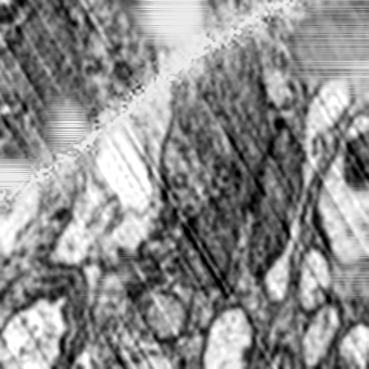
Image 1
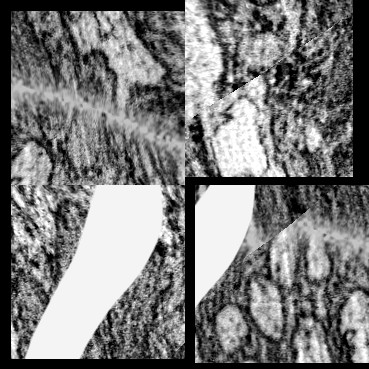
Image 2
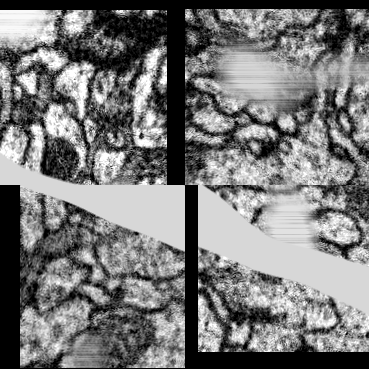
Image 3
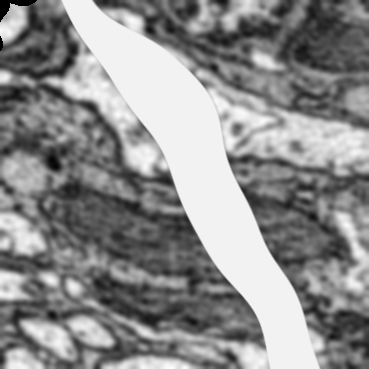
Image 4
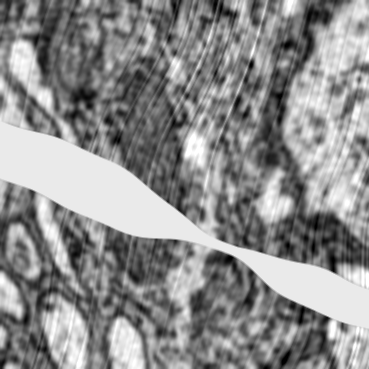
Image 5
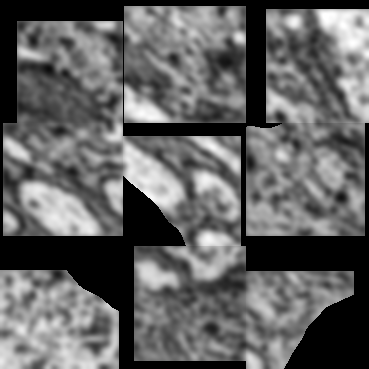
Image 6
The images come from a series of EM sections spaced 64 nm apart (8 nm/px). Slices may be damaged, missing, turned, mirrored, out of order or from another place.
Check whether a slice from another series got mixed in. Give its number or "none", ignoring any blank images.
3

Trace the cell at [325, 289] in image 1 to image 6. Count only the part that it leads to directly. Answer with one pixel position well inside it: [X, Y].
[220, 197]

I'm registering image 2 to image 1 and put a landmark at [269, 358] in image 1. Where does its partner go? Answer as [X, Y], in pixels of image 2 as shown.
[322, 341]

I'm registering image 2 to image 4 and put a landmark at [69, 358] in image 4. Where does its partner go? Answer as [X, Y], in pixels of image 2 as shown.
[250, 275]

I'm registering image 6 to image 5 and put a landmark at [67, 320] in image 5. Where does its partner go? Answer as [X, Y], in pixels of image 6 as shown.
[65, 210]

